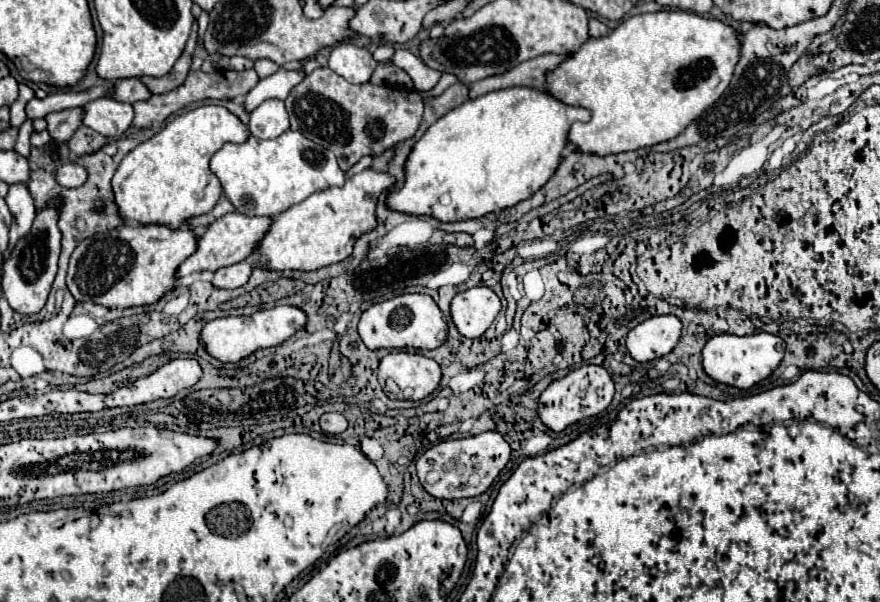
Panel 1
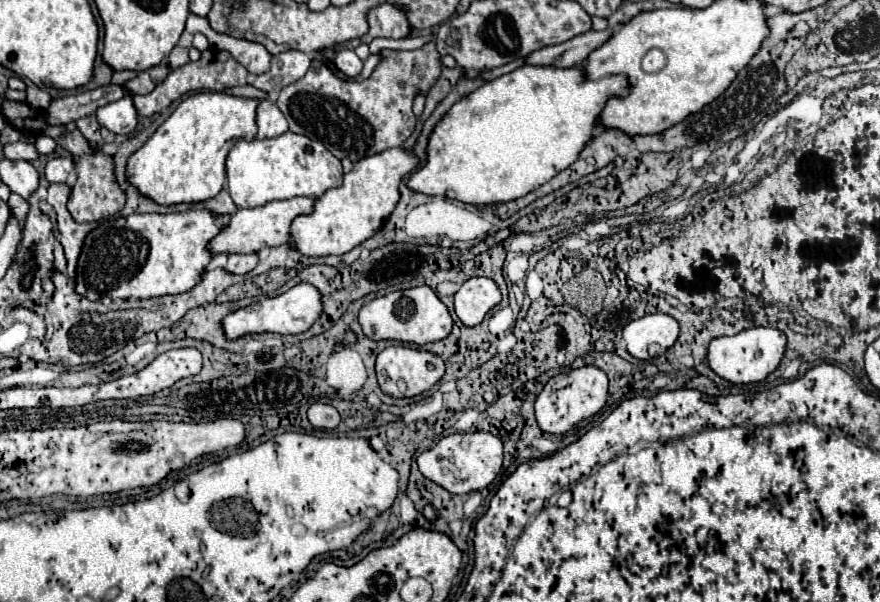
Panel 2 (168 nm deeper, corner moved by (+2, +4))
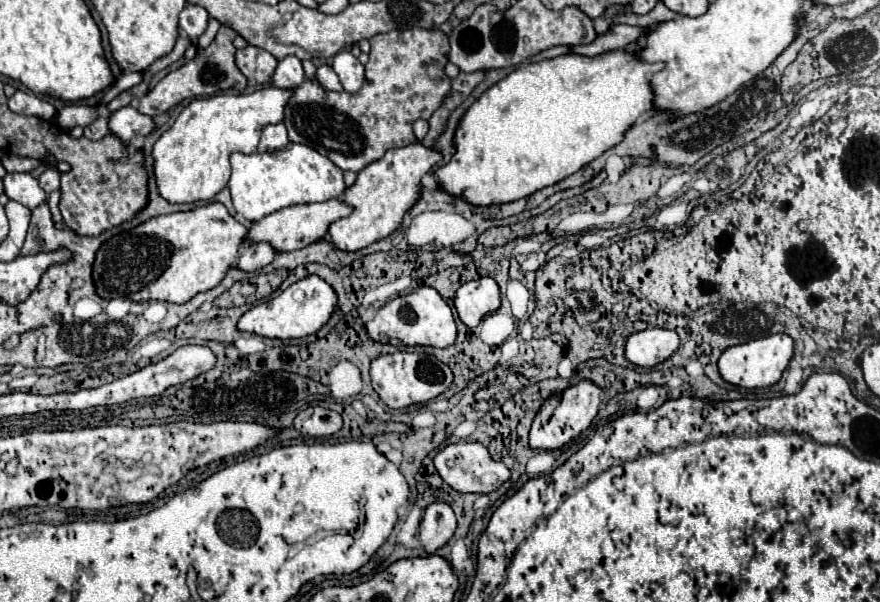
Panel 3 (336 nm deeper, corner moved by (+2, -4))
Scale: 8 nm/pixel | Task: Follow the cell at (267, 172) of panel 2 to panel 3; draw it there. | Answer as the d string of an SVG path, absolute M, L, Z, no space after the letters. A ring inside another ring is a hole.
M289 143L285 149L271 153L233 153L229 189L235 211L241 213L245 219L259 221L291 205L319 203L343 197L347 187L343 183L343 171L337 165L333 165L325 155L301 143Z

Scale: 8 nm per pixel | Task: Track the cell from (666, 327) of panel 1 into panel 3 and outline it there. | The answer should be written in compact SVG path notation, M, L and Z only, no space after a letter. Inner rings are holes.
M645 329L633 333L625 345L625 357L637 367L655 367L679 349L679 337L669 329Z

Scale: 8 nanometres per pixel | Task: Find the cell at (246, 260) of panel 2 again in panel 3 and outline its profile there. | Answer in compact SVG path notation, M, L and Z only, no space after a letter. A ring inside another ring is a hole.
M247 241L239 251L239 263L237 267L243 271L257 271L269 265L275 259L277 251L269 243L251 243Z

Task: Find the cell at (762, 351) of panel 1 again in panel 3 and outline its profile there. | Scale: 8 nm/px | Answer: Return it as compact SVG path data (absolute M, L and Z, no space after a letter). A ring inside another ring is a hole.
M785 333L769 335L763 339L755 339L755 341L749 341L743 345L733 345L733 347L725 349L719 359L719 373L725 381L739 385L739 387L747 387L747 389L769 387L781 379L791 357L793 357L793 339Z

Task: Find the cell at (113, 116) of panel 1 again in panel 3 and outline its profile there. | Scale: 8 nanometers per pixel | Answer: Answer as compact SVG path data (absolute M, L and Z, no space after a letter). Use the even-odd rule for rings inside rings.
M127 105L127 107L123 107L111 115L109 129L121 141L131 141L139 135L143 135L143 137L149 135L155 129L155 123L153 123L153 117L143 115L135 107Z

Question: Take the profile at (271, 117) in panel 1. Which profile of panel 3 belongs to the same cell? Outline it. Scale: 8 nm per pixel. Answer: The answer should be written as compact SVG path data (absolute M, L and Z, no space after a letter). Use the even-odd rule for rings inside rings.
M283 123L277 125L267 125L261 133L261 143L259 143L259 151L275 151L275 149L283 149L289 143L287 139L287 129Z

